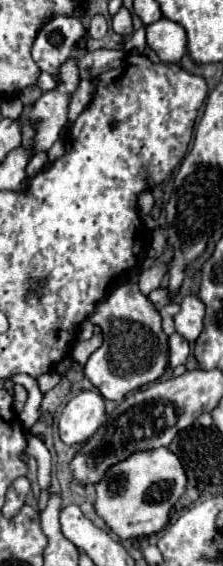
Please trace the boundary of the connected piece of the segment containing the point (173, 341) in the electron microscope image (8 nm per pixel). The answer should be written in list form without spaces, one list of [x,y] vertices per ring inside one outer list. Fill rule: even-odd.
[[[174,332],[170,336],[170,368],[184,364],[188,356],[190,356],[190,344],[178,332]]]

